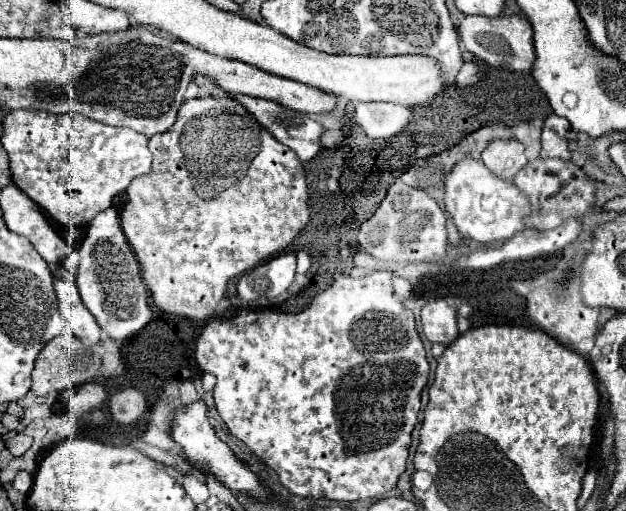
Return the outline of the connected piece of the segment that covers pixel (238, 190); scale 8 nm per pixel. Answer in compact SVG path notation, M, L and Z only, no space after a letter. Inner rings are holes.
M209 95L209 97L185 101L179 109L179 115L177 115L173 129L169 129L167 133L151 137L149 149L153 153L153 169L151 169L149 175L145 173L141 177L135 177L131 181L131 185L127 187L129 203L121 211L121 229L123 229L131 249L137 255L137 261L141 265L141 275L143 275L149 291L151 291L153 303L163 313L187 317L187 319L193 319L193 321L209 321L215 313L217 303L223 299L223 295L227 291L229 279L243 275L245 271L277 257L281 251L287 249L287 245L295 239L295 235L307 225L307 221L309 221L309 189L307 189L307 177L305 177L303 163L297 161L295 151L291 151L289 147L279 143L257 121L253 121L253 115L249 115L237 101L233 101L225 95L221 95L221 97Z

